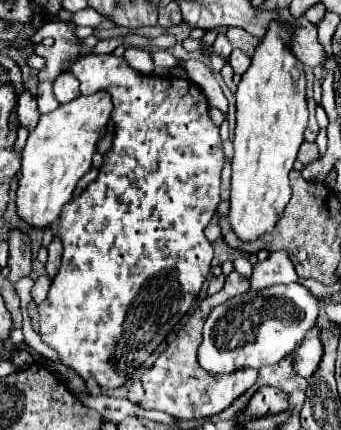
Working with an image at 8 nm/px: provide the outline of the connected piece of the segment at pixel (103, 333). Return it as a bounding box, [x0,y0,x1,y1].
[38,54,224,388]

